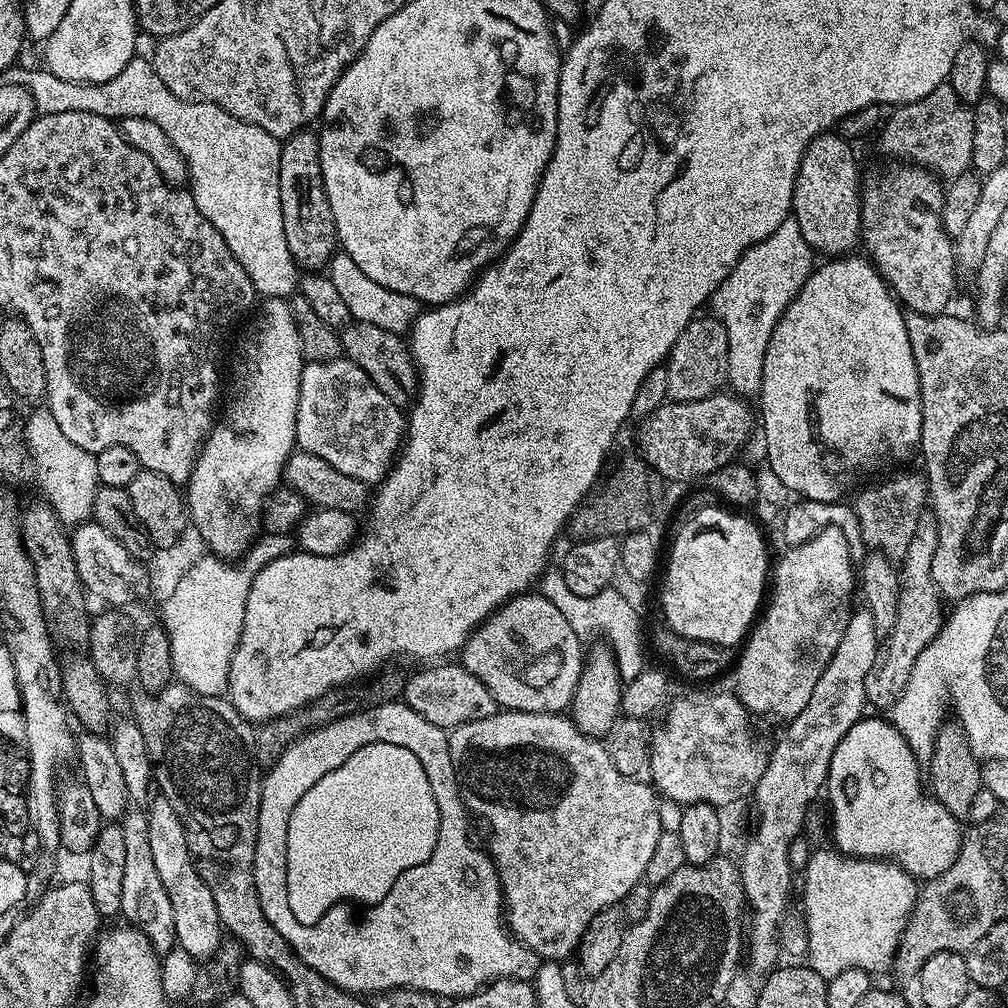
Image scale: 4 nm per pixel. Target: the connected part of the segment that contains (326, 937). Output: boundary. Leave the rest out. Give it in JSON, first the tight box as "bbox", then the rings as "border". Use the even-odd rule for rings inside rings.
{"bbox":[254,702,542,998],"border":[[[403,702],[379,704],[373,708],[364,708],[361,712],[355,712],[349,716],[338,718],[321,728],[313,728],[312,731],[305,732],[293,744],[289,744],[288,749],[276,759],[275,764],[267,769],[266,775],[262,780],[260,813],[258,814],[258,822],[256,823],[256,853],[254,854],[254,882],[258,890],[258,898],[262,902],[262,910],[266,914],[268,921],[274,926],[274,930],[278,930],[278,934],[282,934],[282,938],[286,938],[286,942],[295,950],[298,958],[302,958],[302,962],[306,962],[306,966],[310,966],[310,970],[314,970],[322,978],[326,978],[344,992],[353,993],[361,998],[371,998],[378,992],[389,992],[395,988],[413,988],[414,990],[434,994],[437,998],[445,998],[444,996],[448,996],[447,998],[459,998],[470,996],[474,990],[479,990],[496,980],[531,981],[535,977],[536,971],[540,969],[542,963],[541,957],[537,956],[535,952],[530,951],[521,940],[517,940],[509,932],[502,907],[504,893],[500,891],[500,879],[496,873],[496,864],[479,843],[476,845],[470,837],[464,836],[468,832],[468,820],[470,824],[470,813],[465,808],[464,801],[460,798],[460,788],[456,783],[456,771],[450,758],[448,732],[445,729],[434,726],[434,722],[426,722],[426,718],[422,718],[422,714],[414,714],[414,710],[408,704]],[[370,742],[391,742],[394,746],[403,746],[404,749],[410,750],[410,754],[416,755],[418,762],[422,762],[422,770],[426,770],[426,779],[432,783],[434,802],[438,802],[438,818],[440,819],[438,822],[438,842],[434,846],[430,858],[426,858],[426,862],[413,864],[412,867],[403,869],[400,875],[391,881],[390,887],[381,895],[377,904],[365,907],[363,910],[348,910],[352,912],[333,910],[322,914],[322,918],[318,918],[318,922],[303,924],[302,922],[298,922],[298,918],[294,918],[294,914],[290,914],[288,895],[286,894],[286,830],[290,826],[290,814],[294,810],[294,806],[298,806],[298,798],[302,798],[302,794],[306,794],[306,790],[310,790],[310,786],[314,786],[314,782],[318,782],[318,778],[326,778],[326,774],[330,774],[330,770],[338,770],[338,766],[342,766],[342,762],[346,762],[346,758],[350,758],[350,754],[362,750],[362,746],[370,746]]]}

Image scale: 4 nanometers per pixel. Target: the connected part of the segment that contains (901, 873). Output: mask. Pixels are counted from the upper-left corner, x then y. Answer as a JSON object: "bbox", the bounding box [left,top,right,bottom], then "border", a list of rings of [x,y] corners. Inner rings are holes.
{"bbox":[804,850,917,981],"border":[[[835,850],[814,853],[804,868],[807,967],[827,981],[851,968],[861,968],[870,974],[887,968],[889,971],[917,891],[916,877],[887,860],[861,860]]]}

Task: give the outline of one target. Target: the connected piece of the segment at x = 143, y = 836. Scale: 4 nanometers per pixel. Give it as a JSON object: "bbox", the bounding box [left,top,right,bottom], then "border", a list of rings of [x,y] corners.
{"bbox":[120,808,176,954],"border":[[[130,808],[121,817],[120,825],[125,835],[125,877],[122,878],[121,917],[131,927],[136,927],[151,942],[158,954],[175,949],[176,934],[174,932],[174,910],[171,909],[170,898],[162,885],[162,878],[155,869],[154,858],[151,857],[149,822],[147,813],[140,808]]]}

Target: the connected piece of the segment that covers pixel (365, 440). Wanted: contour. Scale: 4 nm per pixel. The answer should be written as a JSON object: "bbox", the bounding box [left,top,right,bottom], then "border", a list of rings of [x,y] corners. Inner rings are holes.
{"bbox":[295,356,407,486],"border":[[[341,356],[305,363],[300,375],[295,430],[301,451],[317,454],[334,470],[374,486],[395,464],[407,433],[407,421],[403,409],[390,402],[360,366]]]}

